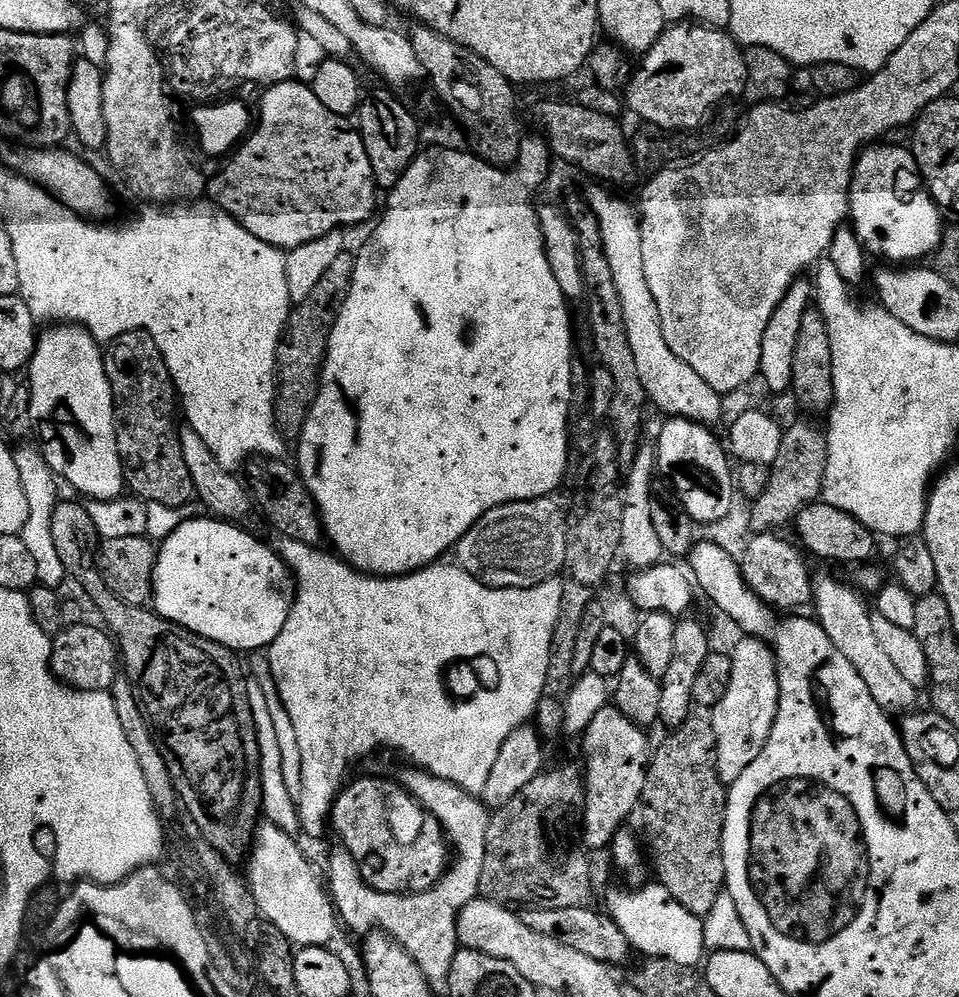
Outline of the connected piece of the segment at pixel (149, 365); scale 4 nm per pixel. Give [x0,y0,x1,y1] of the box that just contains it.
[104,332,196,506]

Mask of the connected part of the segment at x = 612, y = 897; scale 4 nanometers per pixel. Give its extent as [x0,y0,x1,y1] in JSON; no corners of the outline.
[606,882,706,968]

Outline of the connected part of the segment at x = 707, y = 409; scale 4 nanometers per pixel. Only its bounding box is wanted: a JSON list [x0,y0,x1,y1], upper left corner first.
[586,186,722,426]

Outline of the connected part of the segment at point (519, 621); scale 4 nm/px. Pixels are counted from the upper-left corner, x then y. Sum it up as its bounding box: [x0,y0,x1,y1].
[266,534,562,840]

